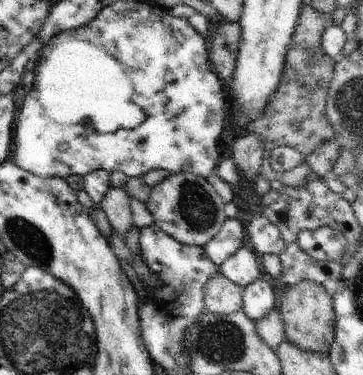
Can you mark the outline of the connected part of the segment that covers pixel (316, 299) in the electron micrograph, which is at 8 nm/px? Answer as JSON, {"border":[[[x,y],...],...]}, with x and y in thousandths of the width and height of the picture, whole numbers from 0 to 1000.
{"border":[[[848,744],[796,765],[785,787],[769,827],[780,848],[785,901],[840,936],[904,947],[920,901],[917,789],[904,784],[890,760]]]}

